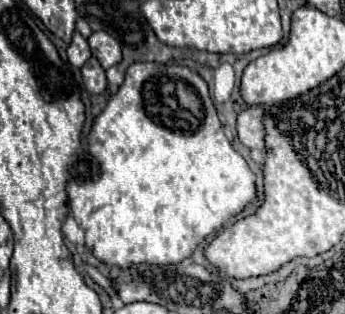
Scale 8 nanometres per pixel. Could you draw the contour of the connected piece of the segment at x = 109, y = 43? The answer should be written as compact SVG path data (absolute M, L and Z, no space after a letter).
M98 31L98 33L90 35L88 43L90 43L92 55L102 63L104 69L110 69L110 67L114 67L114 65L120 63L120 59L122 59L120 43L112 35Z

